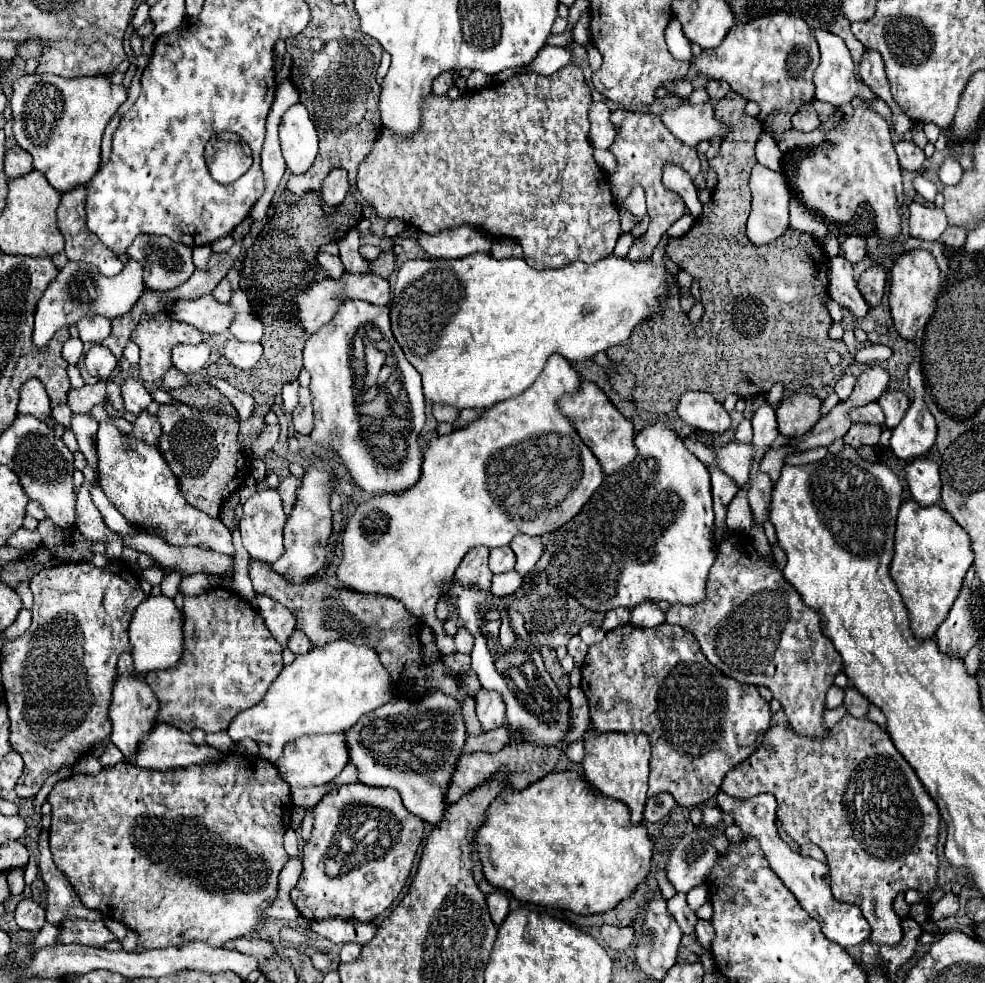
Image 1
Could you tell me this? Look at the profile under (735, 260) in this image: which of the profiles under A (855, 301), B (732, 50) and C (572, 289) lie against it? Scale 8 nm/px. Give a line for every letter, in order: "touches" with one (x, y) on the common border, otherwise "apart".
A: touches (827, 276)
B: touches (740, 94)
C: touches (628, 340)

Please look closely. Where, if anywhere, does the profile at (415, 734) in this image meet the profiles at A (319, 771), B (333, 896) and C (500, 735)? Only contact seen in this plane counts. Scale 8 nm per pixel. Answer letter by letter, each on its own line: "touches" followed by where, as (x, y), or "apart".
A: touches (346, 747)
B: touches (399, 798)
C: touches (463, 743)

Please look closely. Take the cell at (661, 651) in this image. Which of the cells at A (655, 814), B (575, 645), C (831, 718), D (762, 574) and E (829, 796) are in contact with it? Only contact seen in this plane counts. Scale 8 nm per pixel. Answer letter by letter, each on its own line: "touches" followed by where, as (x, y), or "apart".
A: touches (665, 792)
B: touches (584, 656)
C: apart
D: touches (696, 641)
E: touches (746, 758)

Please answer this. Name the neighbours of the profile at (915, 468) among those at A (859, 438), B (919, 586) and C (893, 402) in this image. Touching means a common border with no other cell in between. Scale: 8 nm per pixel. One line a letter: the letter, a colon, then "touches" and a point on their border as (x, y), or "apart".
A: apart
B: touches (923, 505)
C: apart

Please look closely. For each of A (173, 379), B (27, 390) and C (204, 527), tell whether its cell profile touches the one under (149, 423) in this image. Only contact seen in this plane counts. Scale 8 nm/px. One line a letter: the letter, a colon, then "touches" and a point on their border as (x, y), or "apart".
A: apart
B: apart
C: touches (141, 440)

